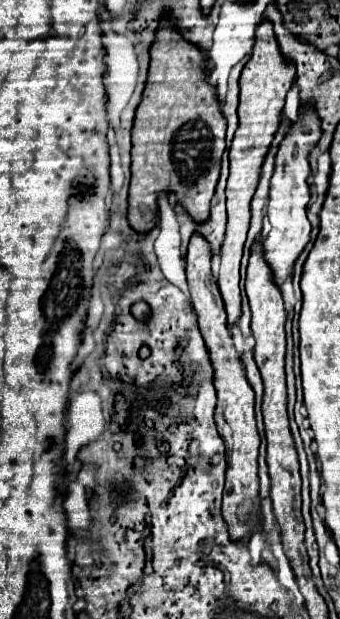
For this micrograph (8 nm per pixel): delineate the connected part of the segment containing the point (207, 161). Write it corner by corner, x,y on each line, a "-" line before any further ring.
164,19
150,55
148,83
132,129
134,145
128,221
136,233
148,233
158,225
160,193
176,193
178,205
194,219
194,223
206,223
210,217
210,201
220,179
222,155
226,151
226,121
202,69
202,51
184,41
170,21

